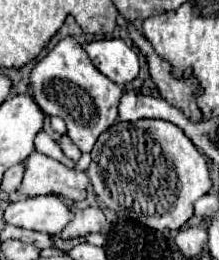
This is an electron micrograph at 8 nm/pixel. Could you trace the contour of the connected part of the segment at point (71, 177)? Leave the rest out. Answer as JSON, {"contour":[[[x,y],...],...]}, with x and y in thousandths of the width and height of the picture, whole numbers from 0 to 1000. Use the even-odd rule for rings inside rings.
{"contour":[[[146,581],[110,619],[110,696],[91,742],[128,758],[174,758],[210,742],[274,742],[329,773],[393,758],[411,712],[384,658],[338,658],[292,642],[274,619]]]}

